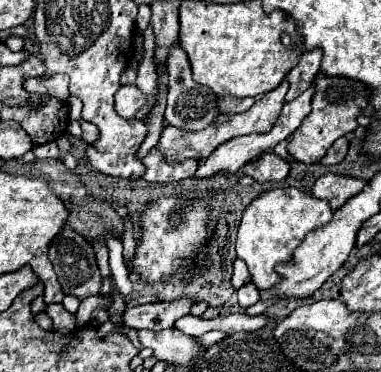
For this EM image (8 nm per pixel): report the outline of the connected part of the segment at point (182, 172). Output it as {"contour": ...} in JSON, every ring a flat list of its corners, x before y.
{"contour":[[151,148,147,152,147,156,143,158,143,164,147,166,143,180,147,182,157,182,157,184,165,184,165,182,177,182,183,178,191,178,199,166,199,162,195,158,183,160,183,162,175,162,169,164,163,154,159,154,159,150]]}

